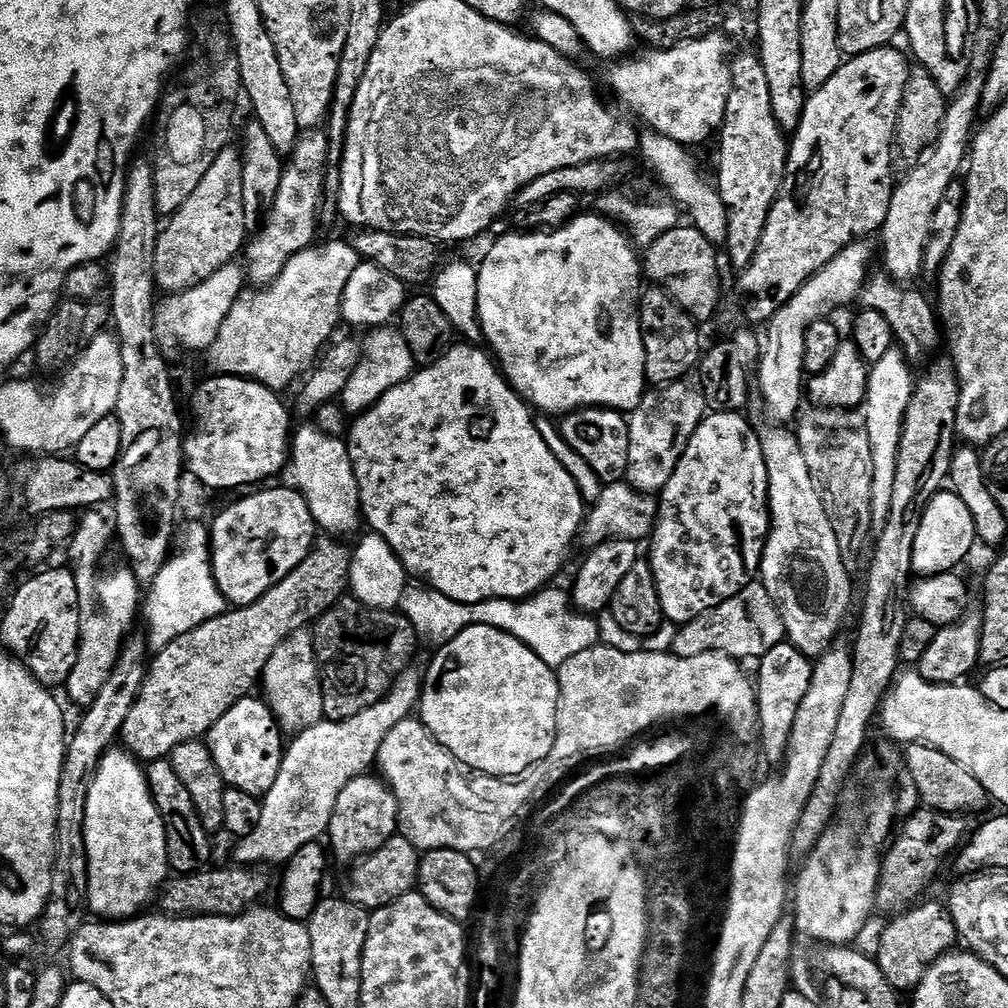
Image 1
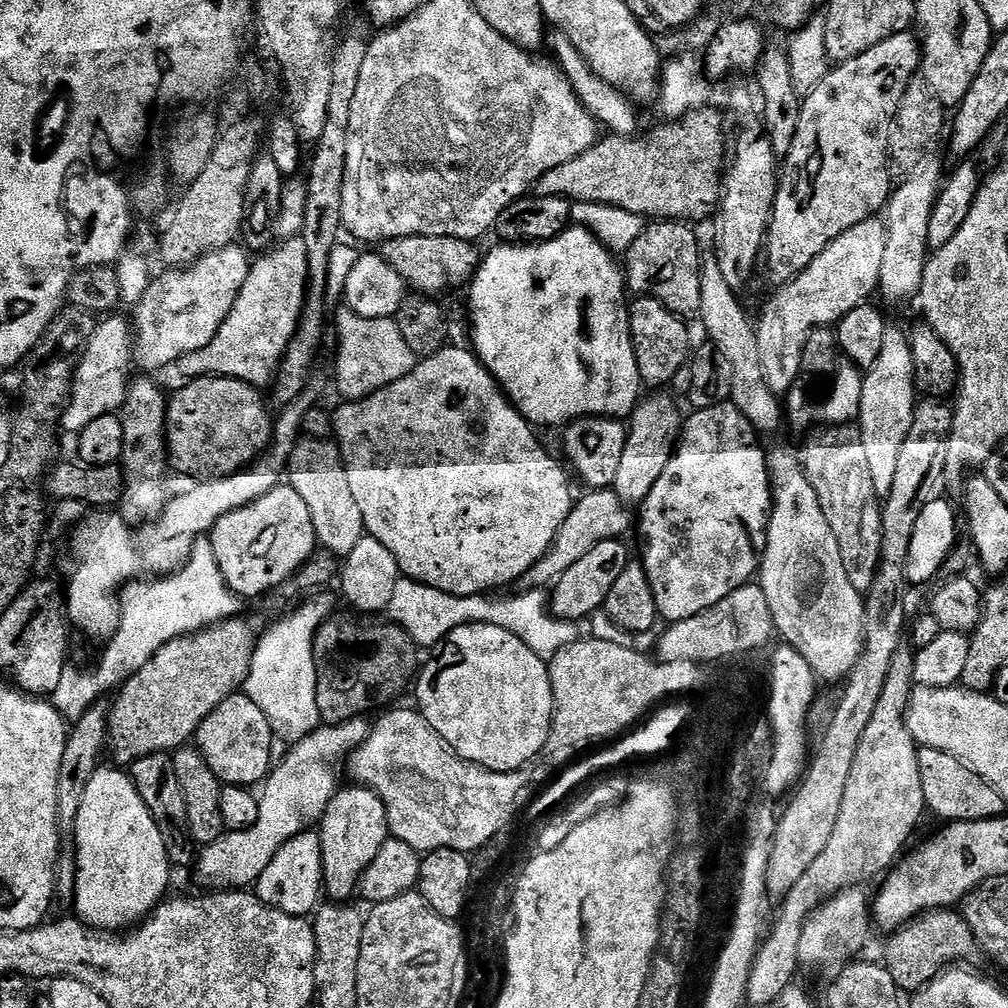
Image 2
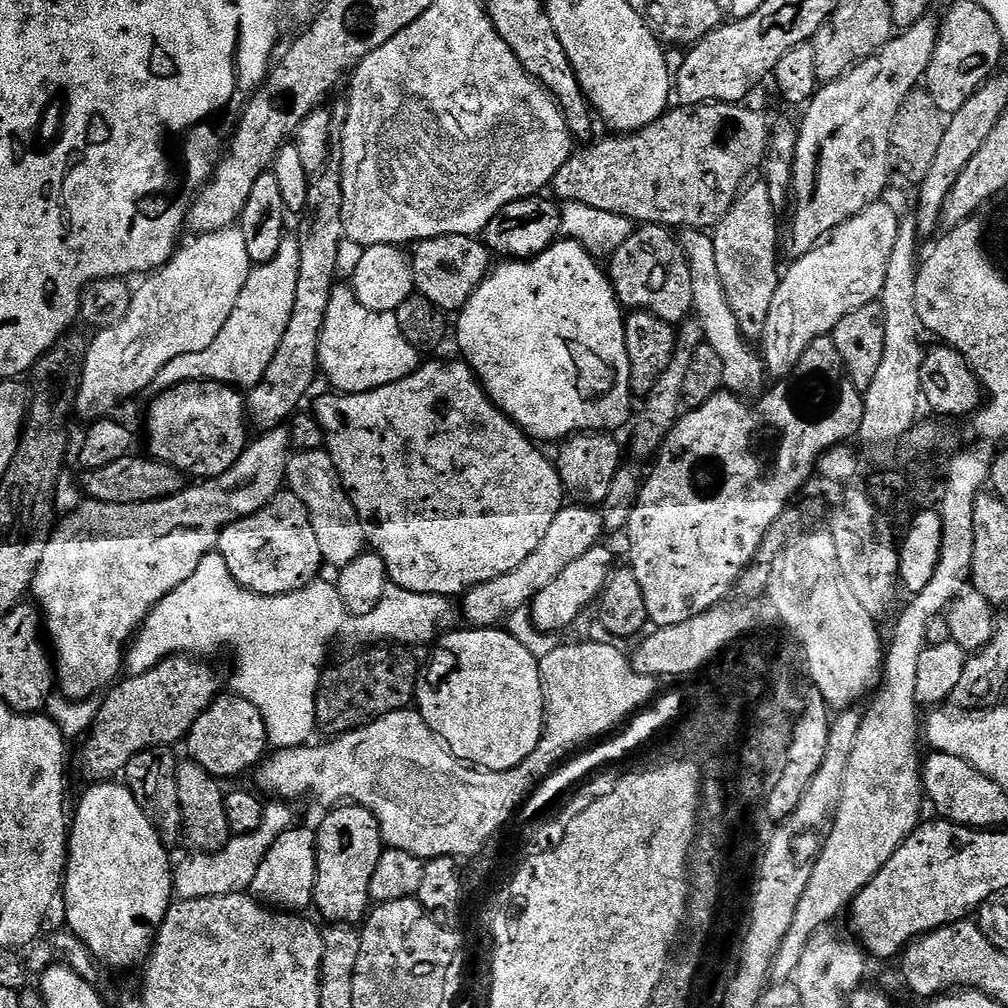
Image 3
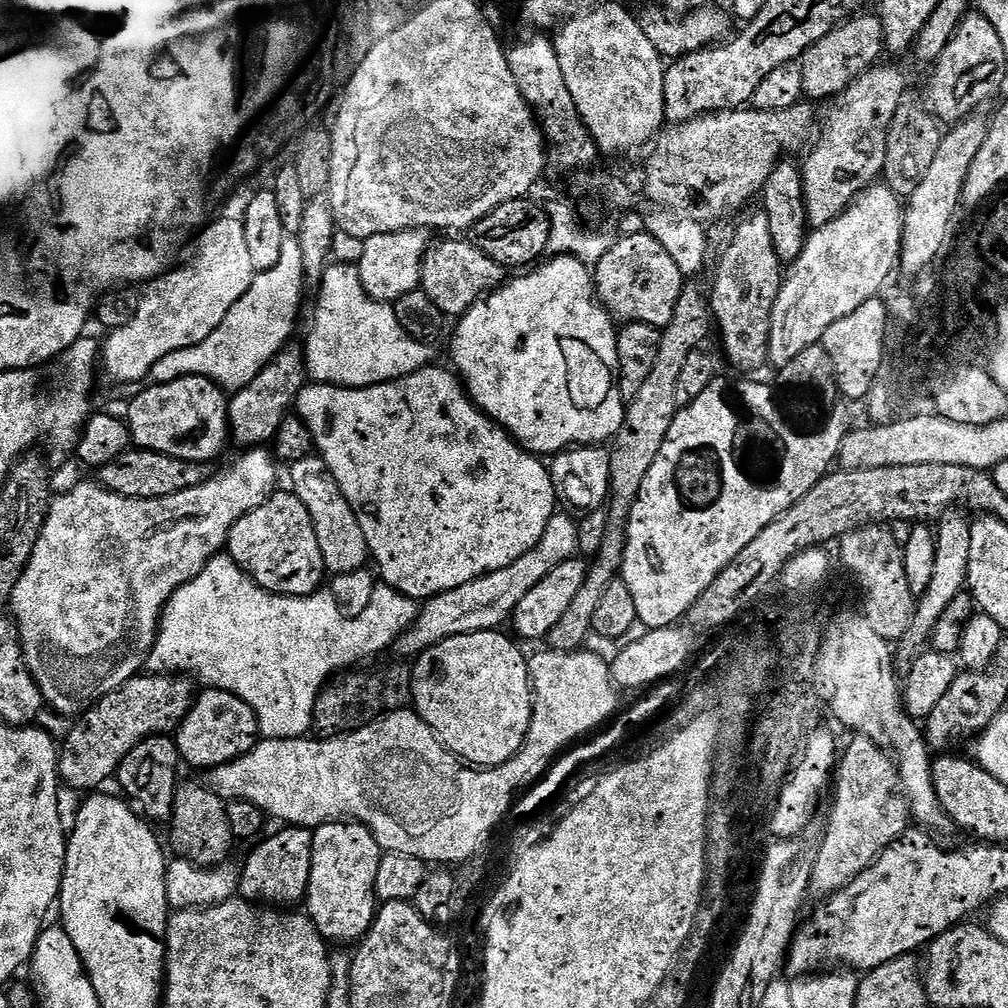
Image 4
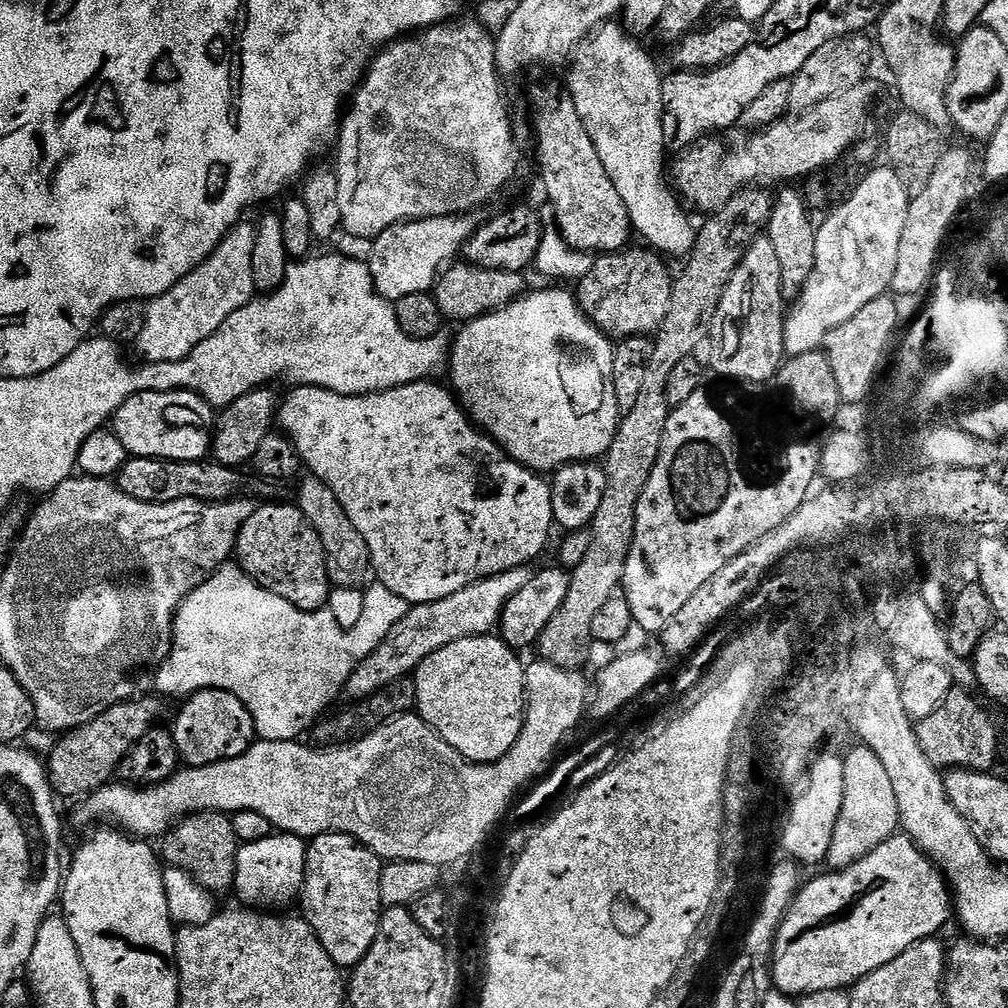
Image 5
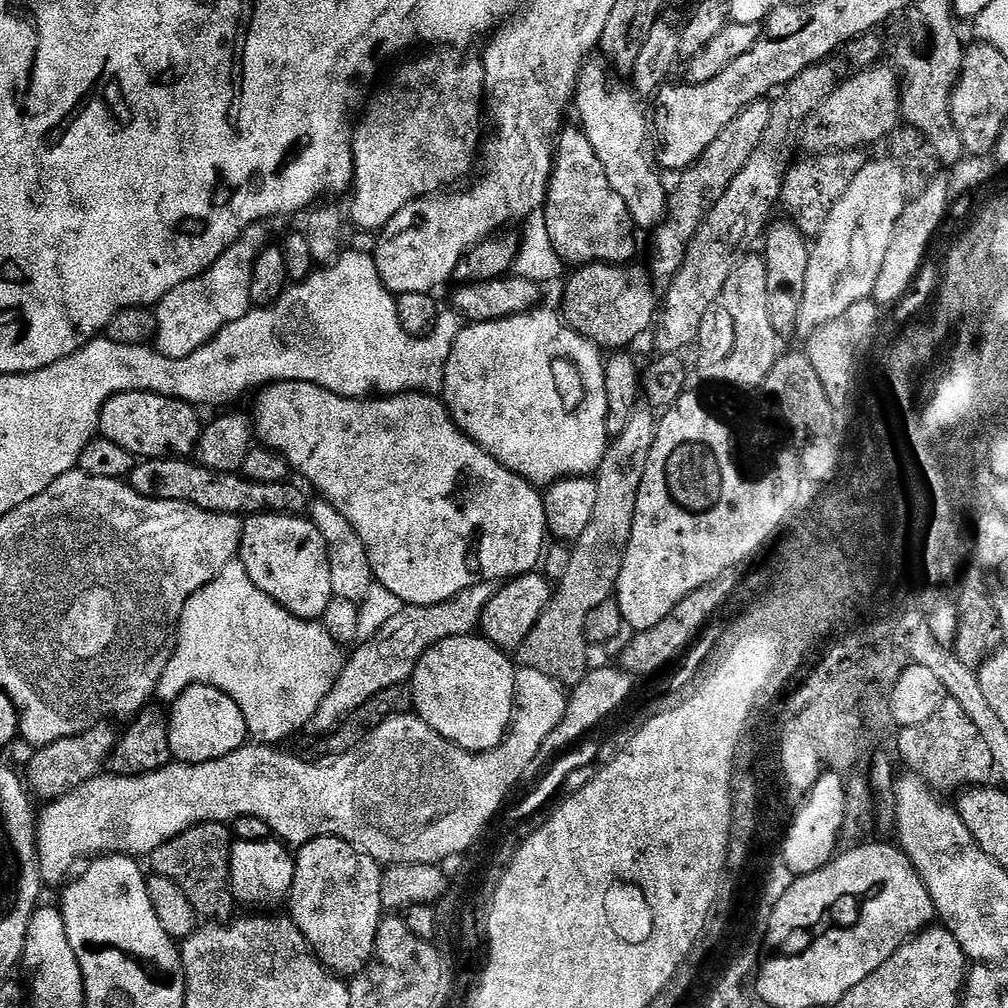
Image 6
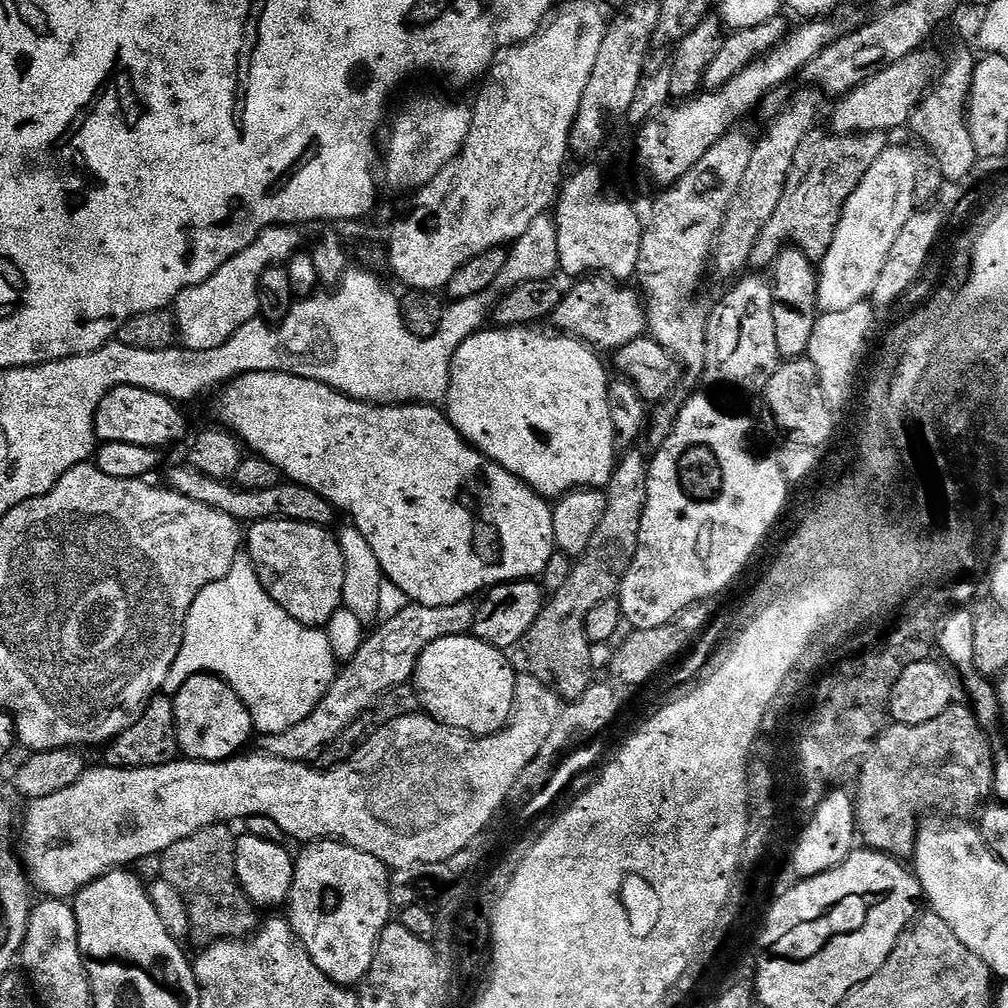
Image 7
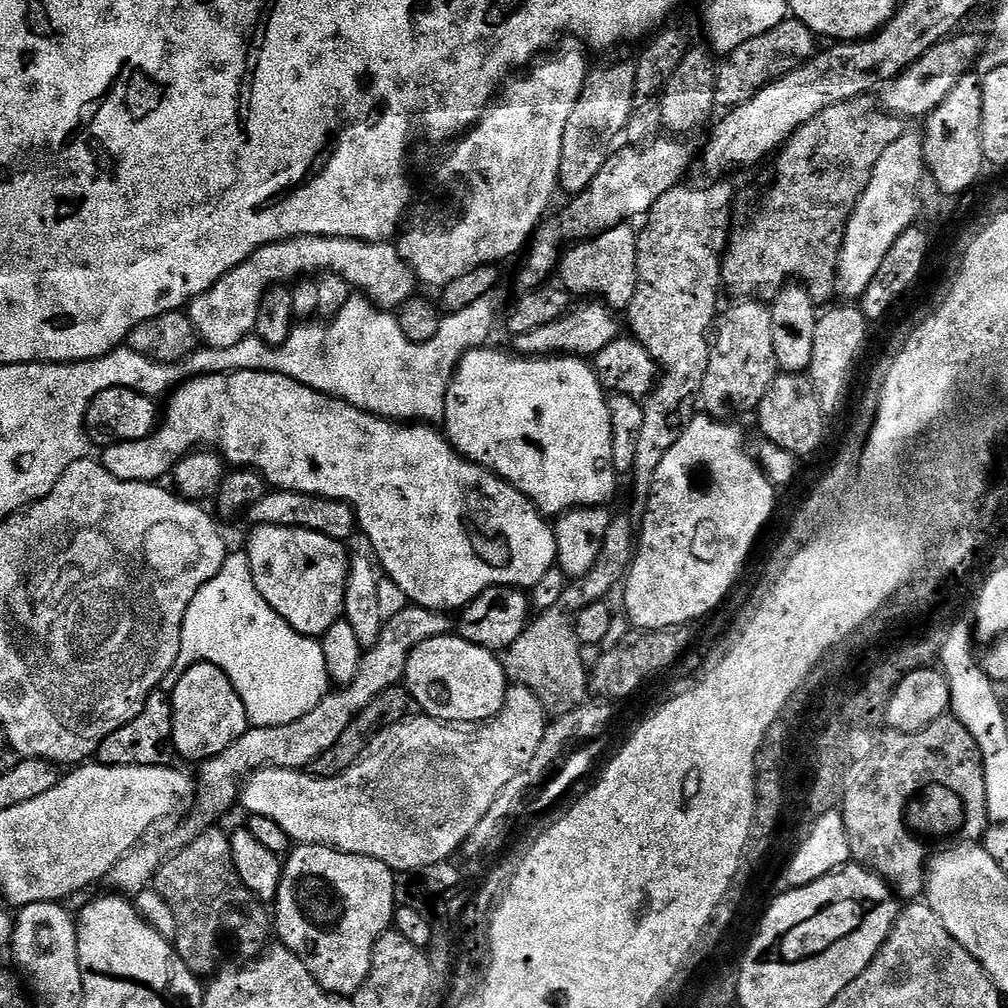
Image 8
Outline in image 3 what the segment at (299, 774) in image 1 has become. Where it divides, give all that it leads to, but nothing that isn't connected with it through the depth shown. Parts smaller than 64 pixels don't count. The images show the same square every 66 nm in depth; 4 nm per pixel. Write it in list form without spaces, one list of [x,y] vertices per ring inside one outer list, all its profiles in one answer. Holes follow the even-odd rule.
[[[284,802],[269,803],[264,809],[262,826],[258,826],[254,834],[232,836],[216,852],[192,854],[189,860],[180,865],[177,863],[172,873],[175,895],[181,900],[198,900],[247,893],[252,887],[252,876],[270,846],[274,846],[276,839],[293,827],[292,812],[288,808],[291,807]]]

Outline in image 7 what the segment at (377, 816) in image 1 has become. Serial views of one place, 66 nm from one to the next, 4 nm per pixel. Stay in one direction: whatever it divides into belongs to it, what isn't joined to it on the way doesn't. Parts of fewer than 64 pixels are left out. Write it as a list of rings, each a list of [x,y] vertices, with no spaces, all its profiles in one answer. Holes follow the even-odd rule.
[[[322,839],[309,843],[295,857],[294,878],[286,901],[286,919],[292,933],[299,940],[301,948],[312,959],[314,966],[329,976],[335,984],[345,986],[359,985],[364,975],[370,970],[374,958],[376,939],[380,931],[393,919],[394,909],[388,881],[390,869],[374,854],[366,854],[338,840]]]

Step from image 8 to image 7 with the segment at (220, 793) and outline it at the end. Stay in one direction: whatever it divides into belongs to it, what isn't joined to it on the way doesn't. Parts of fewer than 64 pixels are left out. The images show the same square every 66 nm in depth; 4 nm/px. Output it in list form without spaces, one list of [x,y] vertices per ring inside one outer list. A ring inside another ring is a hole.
[[[472,602],[451,604],[450,606],[422,606],[421,604],[409,603],[408,607],[403,608],[398,614],[387,617],[383,621],[384,625],[373,636],[371,633],[365,639],[364,644],[358,650],[358,654],[354,654],[354,658],[347,661],[337,671],[330,690],[324,695],[322,702],[318,702],[318,706],[314,706],[312,713],[302,722],[298,722],[298,726],[290,726],[290,730],[282,730],[282,734],[264,736],[262,740],[264,742],[263,751],[269,756],[289,760],[295,764],[311,761],[311,756],[312,759],[319,757],[328,744],[334,742],[334,738],[338,738],[342,734],[342,730],[349,728],[359,716],[365,715],[371,709],[368,707],[375,700],[377,703],[391,688],[399,688],[401,684],[407,684],[415,677],[416,663],[426,650],[426,646],[430,646],[438,638],[463,636],[471,633],[476,610],[477,605]]]

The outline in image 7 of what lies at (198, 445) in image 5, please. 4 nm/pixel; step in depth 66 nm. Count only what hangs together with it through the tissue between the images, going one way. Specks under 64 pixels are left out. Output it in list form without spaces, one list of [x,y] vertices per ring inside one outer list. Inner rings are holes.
[[[118,386],[102,398],[92,426],[96,430],[97,441],[164,450],[167,444],[178,443],[188,428],[180,408],[177,401],[169,400],[162,394],[134,386]]]

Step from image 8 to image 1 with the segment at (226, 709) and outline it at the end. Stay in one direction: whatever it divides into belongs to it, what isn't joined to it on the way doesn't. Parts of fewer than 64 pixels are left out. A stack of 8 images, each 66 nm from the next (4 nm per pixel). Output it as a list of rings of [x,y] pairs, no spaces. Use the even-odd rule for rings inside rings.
[[[251,695],[234,702],[234,706],[230,706],[230,710],[226,710],[226,714],[222,714],[218,722],[214,722],[206,737],[206,743],[227,787],[246,790],[246,794],[262,798],[268,793],[270,786],[274,786],[274,778],[278,778],[278,770],[282,766],[286,747],[286,736],[280,727],[280,721],[276,718],[276,713],[263,699],[260,699],[261,701],[256,699],[255,695]]]

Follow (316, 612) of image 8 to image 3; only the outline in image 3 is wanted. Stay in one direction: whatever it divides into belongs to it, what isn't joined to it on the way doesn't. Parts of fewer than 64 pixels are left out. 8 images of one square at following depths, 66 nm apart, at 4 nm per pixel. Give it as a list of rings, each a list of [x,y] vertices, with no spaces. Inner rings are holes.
[[[281,491],[264,507],[220,531],[218,551],[242,587],[260,596],[285,596],[321,575],[324,564],[306,506],[291,491]]]

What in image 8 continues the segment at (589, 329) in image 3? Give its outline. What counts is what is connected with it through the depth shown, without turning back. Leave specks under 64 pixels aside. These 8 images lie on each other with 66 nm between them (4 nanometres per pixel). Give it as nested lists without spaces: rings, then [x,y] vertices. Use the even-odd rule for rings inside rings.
[[[493,346],[473,348],[471,352],[460,360],[460,364],[452,373],[452,381],[446,394],[446,406],[444,407],[443,431],[448,437],[449,444],[468,460],[475,464],[481,464],[489,468],[492,473],[514,486],[526,498],[532,500],[533,506],[543,512],[545,517],[559,518],[574,508],[598,508],[607,505],[608,499],[616,492],[616,479],[618,473],[612,457],[612,427],[610,426],[610,410],[608,409],[608,396],[604,387],[598,382],[596,371],[592,369],[587,359],[579,356],[534,356],[526,357],[513,354],[511,351],[499,352]]]

